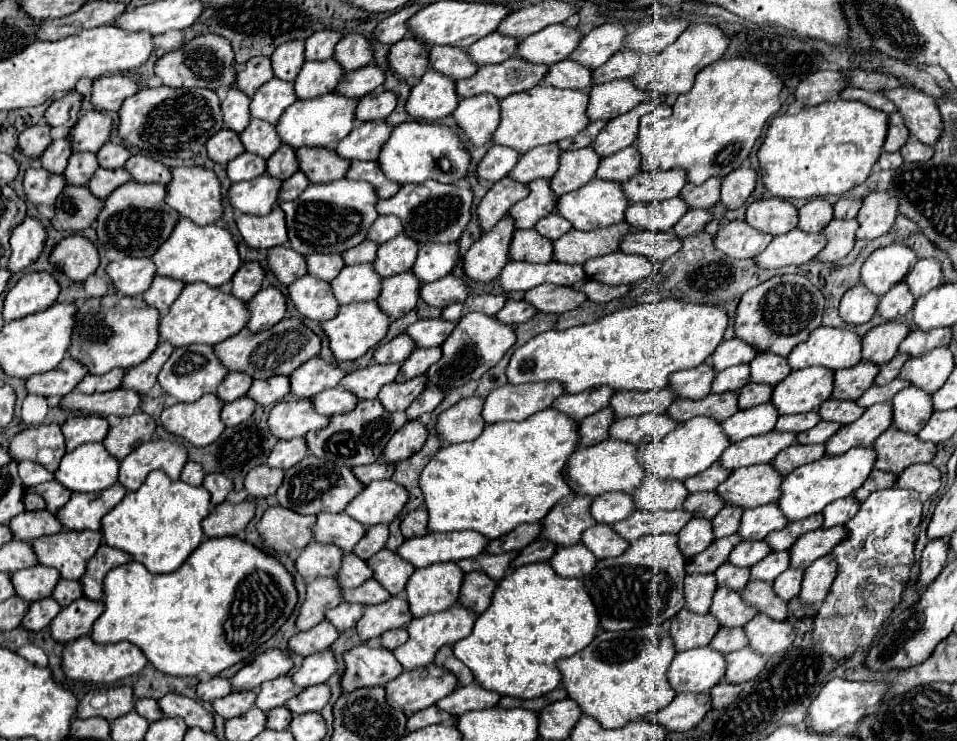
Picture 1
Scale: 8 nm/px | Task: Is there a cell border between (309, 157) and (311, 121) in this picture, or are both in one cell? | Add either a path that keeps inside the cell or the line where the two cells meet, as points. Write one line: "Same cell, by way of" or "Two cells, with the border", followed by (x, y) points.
Two cells, with the border (296, 149), (301, 148), (302, 146), (326, 147), (335, 149)

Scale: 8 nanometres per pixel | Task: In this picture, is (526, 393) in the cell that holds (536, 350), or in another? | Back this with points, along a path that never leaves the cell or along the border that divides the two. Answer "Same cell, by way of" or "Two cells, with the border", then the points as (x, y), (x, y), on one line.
Two cells, with the border (508, 383), (520, 385), (530, 384), (530, 382), (548, 382), (548, 380), (558, 381), (565, 386), (565, 393)

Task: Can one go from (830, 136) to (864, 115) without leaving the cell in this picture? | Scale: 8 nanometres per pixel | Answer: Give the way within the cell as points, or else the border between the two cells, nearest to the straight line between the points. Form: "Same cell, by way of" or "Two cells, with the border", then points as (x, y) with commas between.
Same cell, by way of (853, 124)

